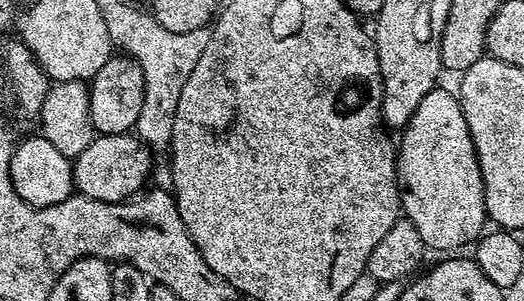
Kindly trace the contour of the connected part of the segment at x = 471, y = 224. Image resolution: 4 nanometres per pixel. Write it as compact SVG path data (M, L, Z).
M435 88L428 92L428 96L424 96L424 100L420 100L420 104L416 108L416 112L412 112L412 120L408 120L408 124L401 131L400 141L396 146L396 161L398 164L398 185L402 195L402 214L410 219L412 224L416 224L416 232L420 232L420 240L424 240L424 244L431 251L434 250L450 250L446 252L454 252L457 246L469 247L483 233L484 227L487 225L488 215L486 212L486 197L484 196L484 184L482 183L482 173L480 172L480 164L478 163L478 153L474 151L474 141L470 135L468 128L468 120L464 120L464 112L462 105L458 103L457 93L450 94L443 88Z

